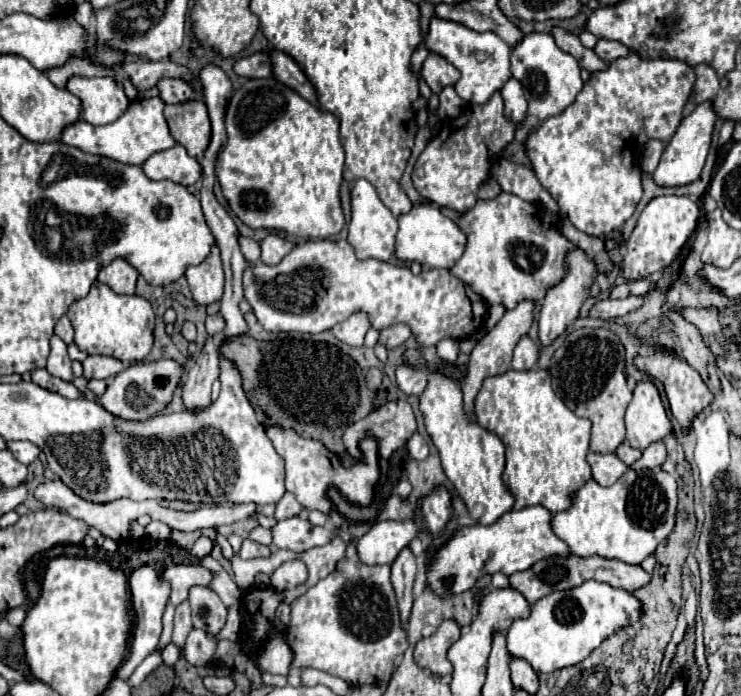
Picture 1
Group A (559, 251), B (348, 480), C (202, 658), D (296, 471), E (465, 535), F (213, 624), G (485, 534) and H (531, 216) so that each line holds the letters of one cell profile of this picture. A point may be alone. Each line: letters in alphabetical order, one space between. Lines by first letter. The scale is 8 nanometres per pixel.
A H
B D
C
E G
F

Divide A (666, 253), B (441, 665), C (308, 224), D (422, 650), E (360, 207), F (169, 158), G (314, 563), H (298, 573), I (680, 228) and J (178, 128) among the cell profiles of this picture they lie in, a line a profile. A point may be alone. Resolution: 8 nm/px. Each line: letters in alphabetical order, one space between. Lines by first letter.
A I
B D
C
E
F
G
H
J

